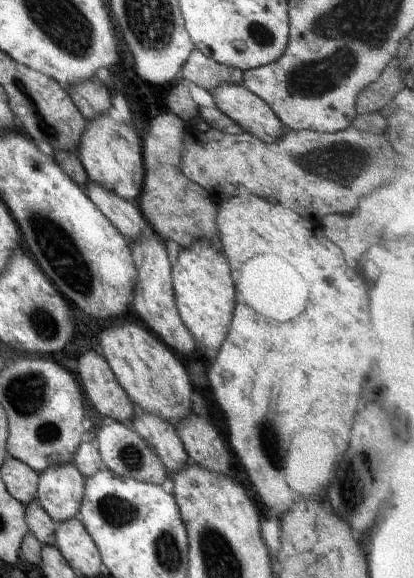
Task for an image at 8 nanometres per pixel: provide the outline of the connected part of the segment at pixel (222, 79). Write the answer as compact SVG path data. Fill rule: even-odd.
M197 47L189 54L189 58L183 64L180 73L180 79L194 82L207 92L213 92L221 84L241 85L243 82L242 70L229 68L211 60L204 53L199 52Z

